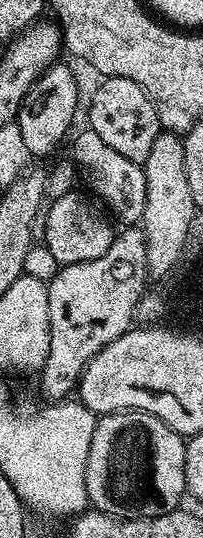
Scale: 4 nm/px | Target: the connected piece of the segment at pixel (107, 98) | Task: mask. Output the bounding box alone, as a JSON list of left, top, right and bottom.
[88,77,161,163]

